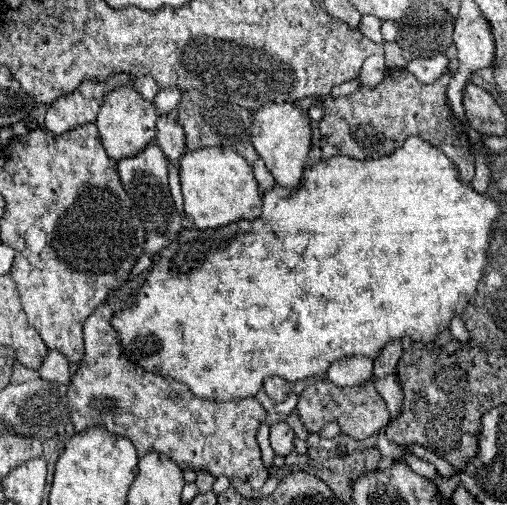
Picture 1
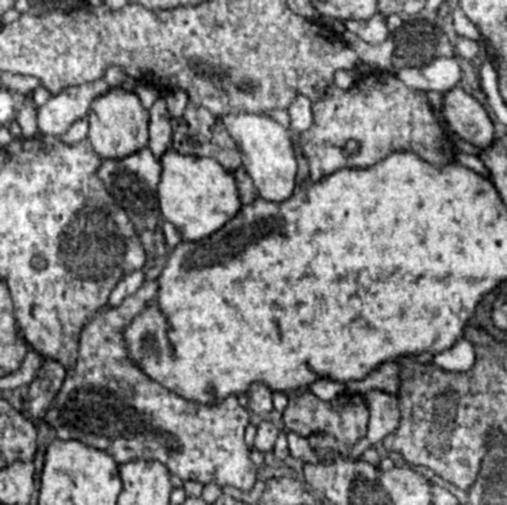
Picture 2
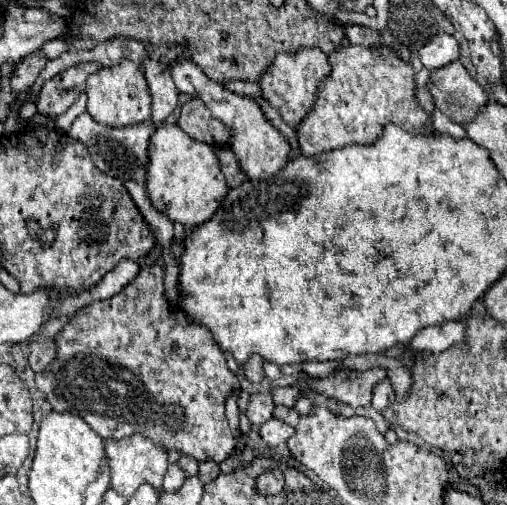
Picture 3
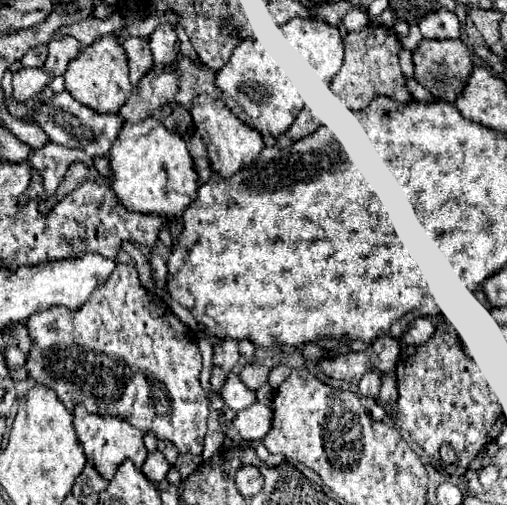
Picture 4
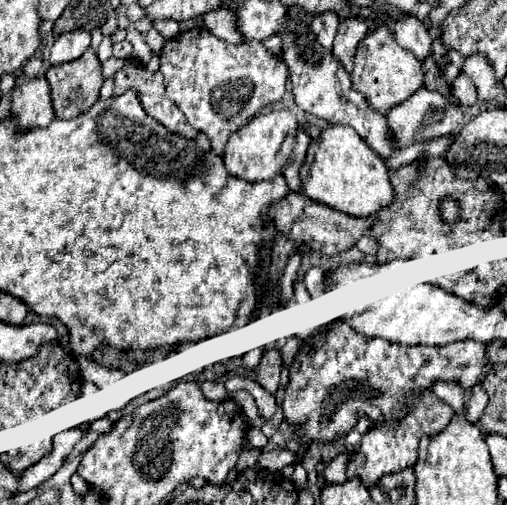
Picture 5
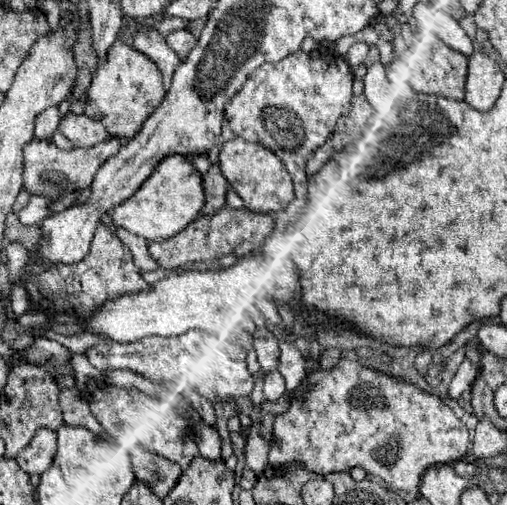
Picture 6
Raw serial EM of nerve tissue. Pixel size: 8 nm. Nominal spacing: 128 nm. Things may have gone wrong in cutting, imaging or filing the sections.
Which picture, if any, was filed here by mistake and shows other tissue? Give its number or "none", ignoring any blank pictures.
none

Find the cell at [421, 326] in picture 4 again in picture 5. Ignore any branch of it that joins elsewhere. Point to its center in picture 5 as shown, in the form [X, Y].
[12, 343]

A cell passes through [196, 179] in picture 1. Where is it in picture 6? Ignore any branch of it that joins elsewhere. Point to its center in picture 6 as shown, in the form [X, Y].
[170, 202]

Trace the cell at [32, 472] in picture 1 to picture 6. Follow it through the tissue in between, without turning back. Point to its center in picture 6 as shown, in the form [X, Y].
[35, 460]

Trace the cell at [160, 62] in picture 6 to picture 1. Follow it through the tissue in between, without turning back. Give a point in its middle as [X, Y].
[172, 137]

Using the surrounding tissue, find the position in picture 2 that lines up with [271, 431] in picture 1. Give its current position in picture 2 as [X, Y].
[262, 439]

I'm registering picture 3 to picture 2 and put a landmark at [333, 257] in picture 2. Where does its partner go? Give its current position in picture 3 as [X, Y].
[333, 234]

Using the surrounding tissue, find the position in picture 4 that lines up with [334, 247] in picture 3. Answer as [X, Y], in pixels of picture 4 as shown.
[319, 233]

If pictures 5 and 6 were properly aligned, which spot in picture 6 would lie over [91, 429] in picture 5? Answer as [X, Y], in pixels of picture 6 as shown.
[455, 405]

